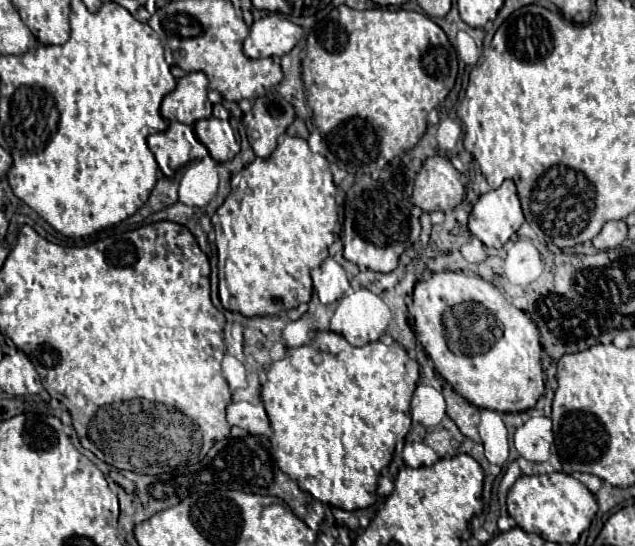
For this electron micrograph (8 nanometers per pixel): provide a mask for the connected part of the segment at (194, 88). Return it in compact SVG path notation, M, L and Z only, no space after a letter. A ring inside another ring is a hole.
M202 71L184 75L176 89L164 97L160 113L164 119L180 123L196 123L212 116L213 104L208 100L208 79Z

